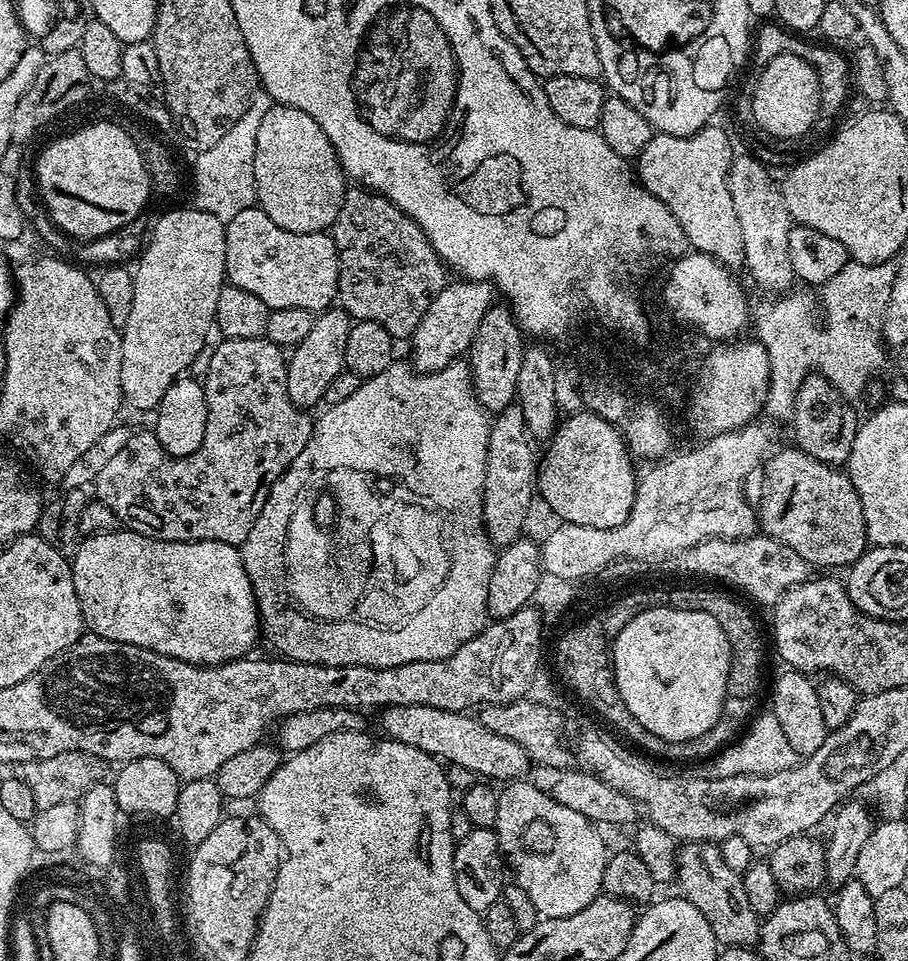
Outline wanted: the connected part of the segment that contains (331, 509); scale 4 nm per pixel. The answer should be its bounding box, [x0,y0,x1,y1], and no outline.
[240,362,498,668]

